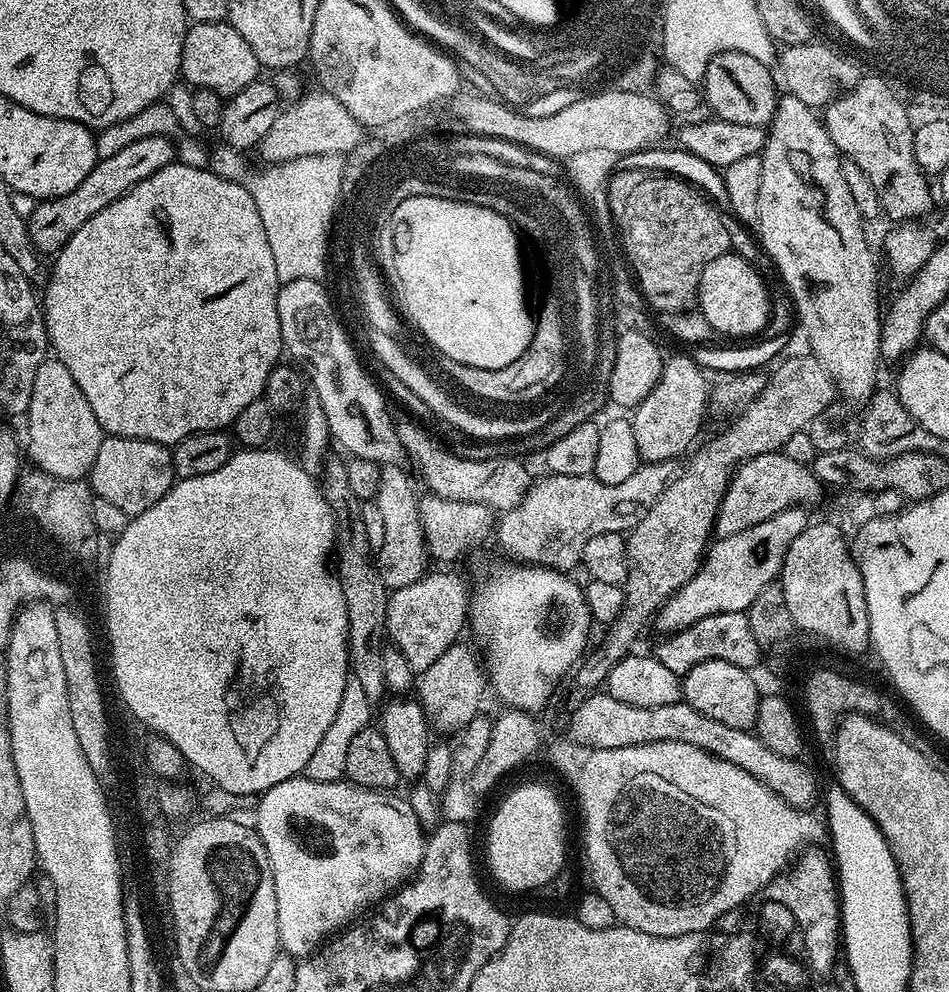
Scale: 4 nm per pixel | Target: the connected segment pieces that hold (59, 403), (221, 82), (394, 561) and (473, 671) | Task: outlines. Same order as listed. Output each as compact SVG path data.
M45 358L42 366L38 366L26 413L27 420L26 452L32 455L31 463L35 467L41 468L46 474L54 474L54 478L67 480L84 480L91 473L98 446L102 446L106 433L100 427L98 418L94 418L94 410L90 410L86 394L82 394L78 382L74 382L74 374L70 374L60 360Z
M219 20L193 23L184 33L180 75L192 83L193 89L214 90L214 94L227 98L238 94L238 90L246 90L246 86L257 80L261 72L258 58L254 58L254 50L250 50L250 45L242 39L238 30L234 30L232 24Z
M400 464L383 465L382 486L378 486L378 494L375 498L378 511L382 513L386 538L382 538L382 546L375 553L374 559L382 582L389 590L410 586L410 582L418 582L418 578L426 575L426 569L429 567L427 564L430 564L420 517L420 500L412 489L411 478L402 469Z
M464 642L451 644L446 654L441 654L432 665L426 666L424 672L419 673L414 689L415 699L424 707L424 718L429 729L433 733L459 734L481 711L480 699L484 696L484 684L486 688L486 672L481 657L479 660Z

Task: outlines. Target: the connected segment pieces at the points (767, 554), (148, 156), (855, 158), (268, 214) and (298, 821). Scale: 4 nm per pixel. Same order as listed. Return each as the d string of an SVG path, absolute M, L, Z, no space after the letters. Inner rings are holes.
M804 506L787 508L774 514L774 518L766 518L766 522L758 522L758 526L750 526L750 530L738 530L738 534L713 539L700 571L664 601L654 617L654 628L660 634L680 632L702 618L710 618L710 614L747 612L758 593L780 576L790 544L810 523L808 512Z
M151 136L150 138L138 138L138 142L130 142L118 150L118 154L110 154L105 160L97 159L94 170L70 190L65 196L55 196L52 200L42 200L35 205L36 209L27 213L28 233L32 239L32 245L41 254L55 254L61 252L66 242L75 234L98 210L106 210L110 202L122 198L122 194L129 192L142 178L150 178L162 166L173 163L178 156L178 148L173 141L166 136Z
M861 78L845 96L823 109L822 119L837 150L845 159L857 163L873 183L883 215L892 216L893 223L903 224L927 215L932 206L932 192L929 177L914 157L913 121L908 121L908 112L896 96L899 95L890 84Z
M287 160L261 169L249 174L246 187L254 198L254 206L258 206L262 226L266 226L266 242L270 242L270 254L274 254L274 270L278 270L282 282L312 279L321 269L325 225L336 198L336 174L330 162L320 160Z
M301 774L292 777L292 779L286 782L278 782L278 786L266 790L259 797L258 803L260 805L256 808L254 827L257 834L260 835L260 841L266 846L266 854L270 858L270 870L274 874L274 894L278 902L280 947L287 955L293 958L307 958L311 956L329 937L339 933L345 926L351 925L359 917L356 916L359 912L365 911L364 913L367 913L369 909L379 905L381 901L391 896L401 885L416 875L416 871L420 868L420 863L424 857L426 836L421 831L418 818L415 817L413 812L409 811L407 799L403 795L395 796L396 794L392 790L360 788L344 778L336 781L320 782L311 780L307 775Z

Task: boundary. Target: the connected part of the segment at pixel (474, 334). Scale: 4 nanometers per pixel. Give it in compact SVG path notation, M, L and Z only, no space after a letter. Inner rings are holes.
M406 198L393 212L390 268L396 274L404 308L424 335L423 339L456 364L486 370L505 368L519 358L532 341L534 312L528 309L528 296L524 293L524 264L520 261L520 240L516 234L511 220L501 213L463 198Z

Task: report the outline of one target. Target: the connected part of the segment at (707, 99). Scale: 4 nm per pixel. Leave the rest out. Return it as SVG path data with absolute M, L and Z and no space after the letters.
M723 52L718 54L706 66L702 81L702 95L705 105L712 108L719 119L726 122L739 122L742 126L764 128L772 123L772 115L778 99L778 80L769 65L750 58L750 54L741 52Z

